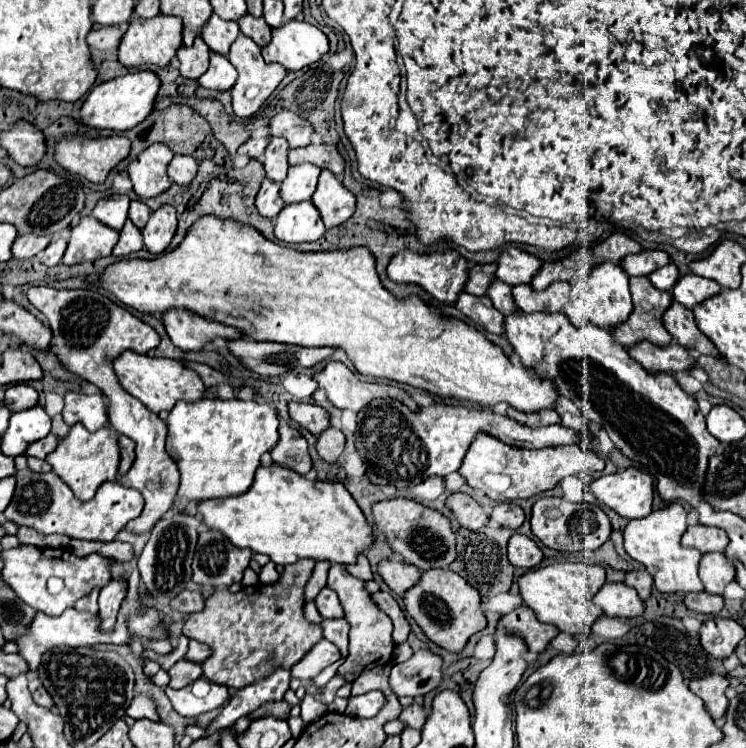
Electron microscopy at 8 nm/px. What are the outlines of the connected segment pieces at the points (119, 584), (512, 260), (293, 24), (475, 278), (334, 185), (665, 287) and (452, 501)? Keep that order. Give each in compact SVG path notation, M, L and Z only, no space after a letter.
M124 575L122 579L112 579L106 587L102 587L100 591L100 631L102 633L110 633L116 625L116 615L118 615L118 609L120 609L120 603L122 599L126 597L126 579L128 575Z
M512 245L504 251L500 251L496 265L498 265L496 277L512 287L520 285L520 283L530 283L532 275L540 269L538 257L534 257L532 253L528 253L524 249L512 247Z
M304 19L286 21L272 31L272 41L262 47L262 57L268 63L280 63L288 71L308 67L328 53L328 37Z
M484 263L484 265L472 265L468 269L468 281L464 285L464 291L472 295L486 295L490 279L494 279L494 263Z
M322 169L318 189L312 195L312 203L316 203L326 227L336 227L344 223L348 217L352 217L356 209L354 193L348 191L330 169Z
M668 263L668 265L660 267L658 271L652 271L652 273L648 275L648 279L650 279L650 283L652 283L656 289L660 289L660 291L670 291L670 289L674 287L676 279L678 279L678 269L676 269L674 263Z
M452 493L446 503L462 527L478 531L488 523L488 515L468 493Z

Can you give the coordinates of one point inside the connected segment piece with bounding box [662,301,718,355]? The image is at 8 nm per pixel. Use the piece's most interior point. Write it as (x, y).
(679, 320)

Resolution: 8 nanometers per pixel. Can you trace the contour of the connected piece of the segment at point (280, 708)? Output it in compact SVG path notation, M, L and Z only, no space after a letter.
M278 701L278 703L268 703L264 707L260 707L260 711L254 711L252 717L266 717L266 715L272 715L272 717L288 717L290 713L290 705L286 701Z

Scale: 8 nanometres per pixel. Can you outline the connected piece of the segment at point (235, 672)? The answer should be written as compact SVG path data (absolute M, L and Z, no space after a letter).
M300 559L284 567L280 579L272 585L258 583L242 587L238 593L220 587L206 599L204 611L192 613L186 619L184 635L212 649L212 655L202 663L206 679L226 683L230 689L242 689L268 677L278 667L292 669L322 639L322 627L306 621L300 609L302 589L314 563L314 559Z

